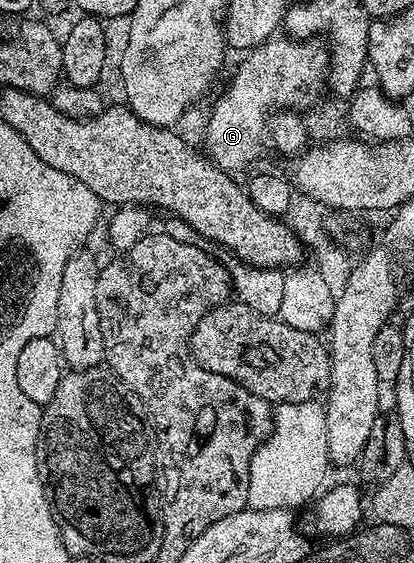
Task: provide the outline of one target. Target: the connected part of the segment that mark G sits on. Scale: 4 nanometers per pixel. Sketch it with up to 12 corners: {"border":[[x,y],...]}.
{"border":[[273,36],[241,57],[208,118],[207,157],[229,172],[260,150],[273,112],[307,108],[329,51]]}

